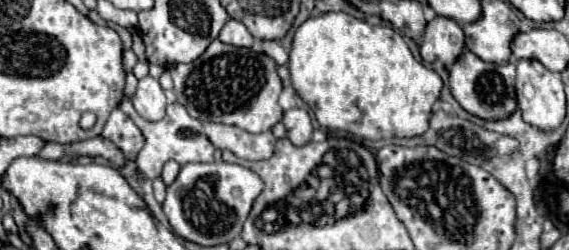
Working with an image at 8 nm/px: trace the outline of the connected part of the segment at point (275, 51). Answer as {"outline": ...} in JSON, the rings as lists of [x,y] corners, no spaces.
{"outline":[[[261,42],[261,50],[265,54],[269,54],[279,66],[289,62],[289,52],[279,44],[279,42]]]}

